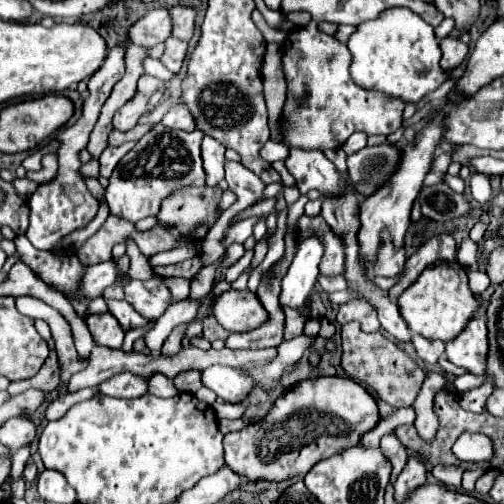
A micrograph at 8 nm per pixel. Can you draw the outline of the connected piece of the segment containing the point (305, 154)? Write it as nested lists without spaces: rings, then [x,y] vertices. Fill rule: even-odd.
[[[289,147],[285,167],[297,179],[297,187],[303,195],[311,189],[319,189],[321,195],[339,195],[345,189],[346,182],[323,151]]]

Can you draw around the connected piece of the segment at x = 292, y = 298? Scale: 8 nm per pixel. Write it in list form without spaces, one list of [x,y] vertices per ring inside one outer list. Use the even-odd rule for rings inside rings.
[[[317,237],[299,243],[299,251],[289,265],[285,277],[281,279],[281,295],[279,301],[283,307],[297,309],[301,313],[307,311],[307,299],[317,283],[319,261],[323,255],[323,245],[319,245]]]

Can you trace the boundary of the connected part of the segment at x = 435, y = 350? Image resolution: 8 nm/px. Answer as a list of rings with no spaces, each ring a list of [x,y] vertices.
[[[413,335],[411,343],[413,343],[419,359],[425,361],[425,363],[431,363],[431,365],[435,365],[437,359],[441,357],[441,353],[445,351],[445,343],[443,341],[431,341],[431,339],[425,339],[421,335]]]

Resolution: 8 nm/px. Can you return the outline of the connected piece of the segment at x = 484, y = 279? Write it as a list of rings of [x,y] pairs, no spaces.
[[[469,271],[469,285],[471,285],[471,291],[477,297],[481,297],[481,293],[491,285],[491,281],[485,271]]]

